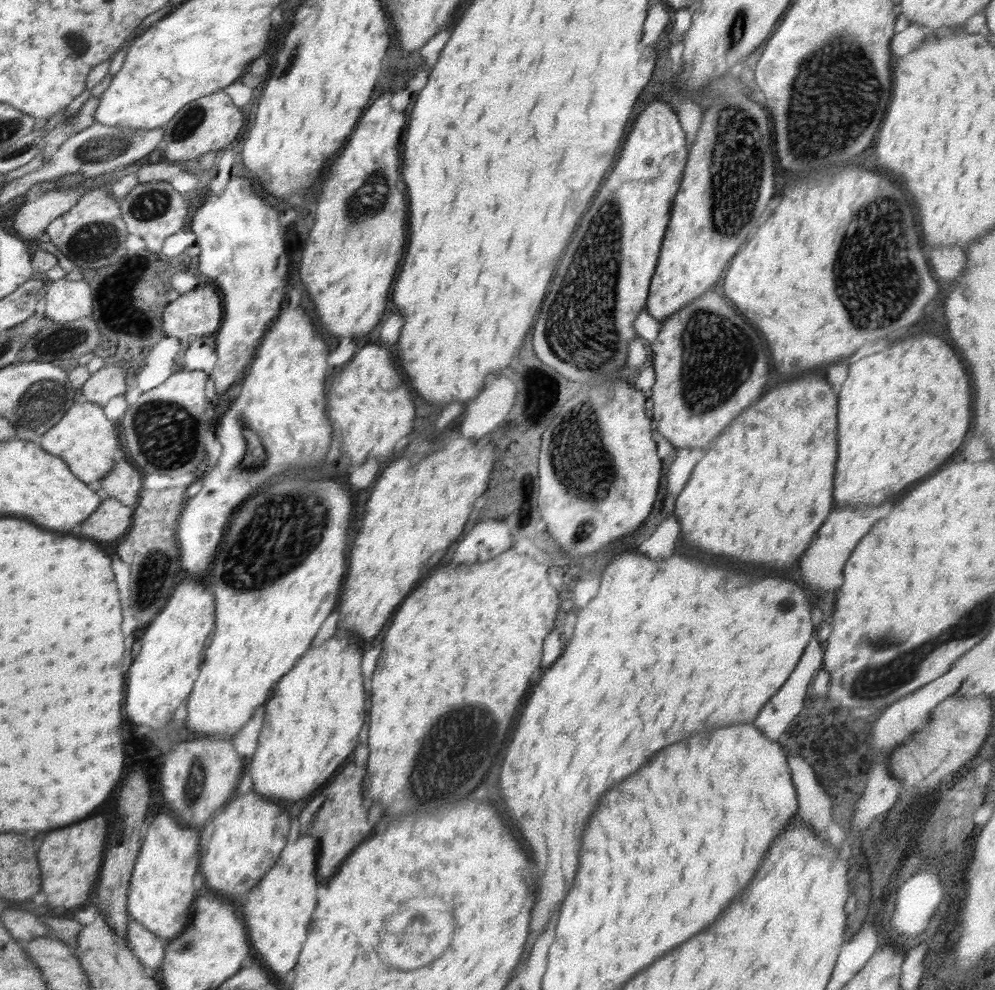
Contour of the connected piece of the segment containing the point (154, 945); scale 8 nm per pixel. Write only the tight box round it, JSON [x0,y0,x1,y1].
[126,920,171,971]

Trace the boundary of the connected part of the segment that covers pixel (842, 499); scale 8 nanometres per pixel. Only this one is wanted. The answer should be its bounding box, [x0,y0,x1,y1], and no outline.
[833,332,972,507]

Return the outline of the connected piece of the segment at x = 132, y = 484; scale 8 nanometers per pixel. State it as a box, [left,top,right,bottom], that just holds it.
[100,460,142,507]

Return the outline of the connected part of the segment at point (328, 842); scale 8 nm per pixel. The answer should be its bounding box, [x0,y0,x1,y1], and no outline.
[300,761,376,885]

